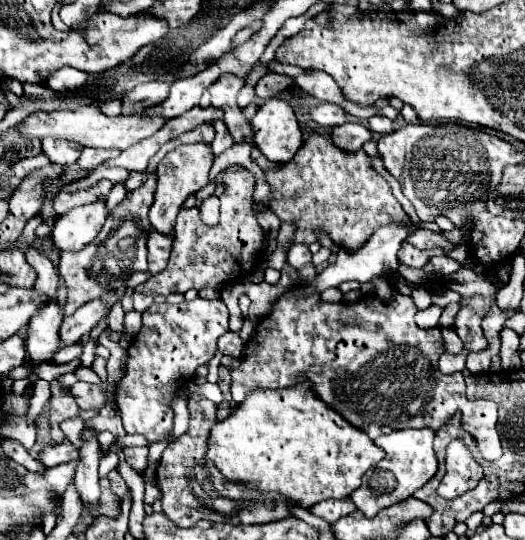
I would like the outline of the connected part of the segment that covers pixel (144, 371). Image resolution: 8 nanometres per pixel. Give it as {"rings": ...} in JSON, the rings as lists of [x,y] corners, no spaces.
{"rings":[[[196,298],[194,302],[182,302],[182,304],[153,303],[142,314],[142,330],[134,336],[128,348],[128,370],[116,386],[116,406],[120,410],[128,434],[142,434],[148,440],[148,444],[152,444],[164,440],[172,432],[174,394],[180,390],[182,384],[186,384],[194,376],[194,370],[200,364],[208,362],[214,356],[216,340],[226,330],[228,330],[228,308],[222,300]]]}

